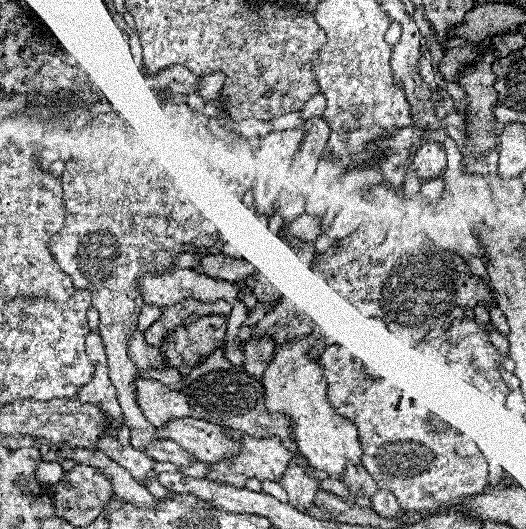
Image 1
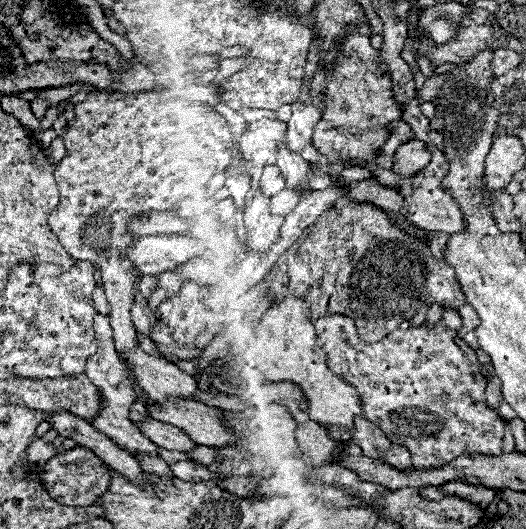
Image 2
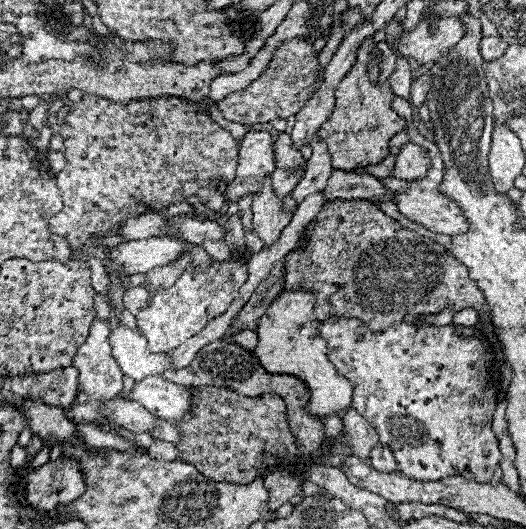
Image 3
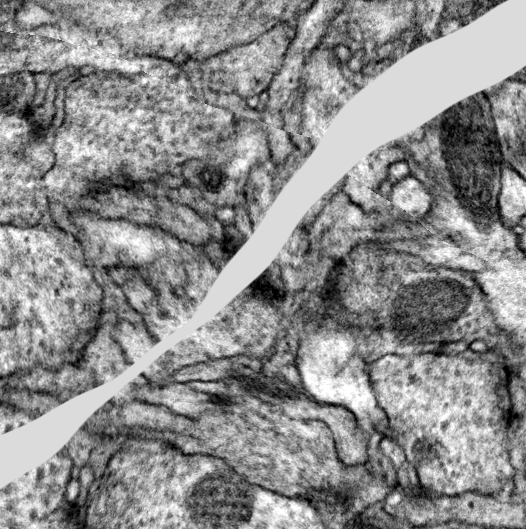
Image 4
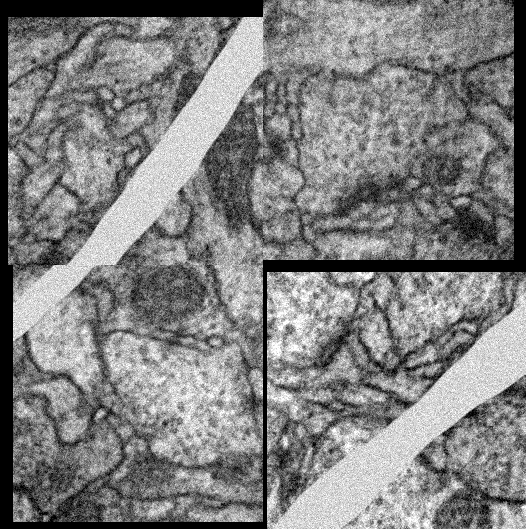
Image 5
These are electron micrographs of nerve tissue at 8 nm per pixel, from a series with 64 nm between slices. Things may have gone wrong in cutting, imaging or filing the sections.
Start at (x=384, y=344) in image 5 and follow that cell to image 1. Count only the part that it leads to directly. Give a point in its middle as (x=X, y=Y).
(x=160, y=405)

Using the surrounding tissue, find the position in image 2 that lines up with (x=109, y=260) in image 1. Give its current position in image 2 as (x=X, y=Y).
(x=111, y=232)

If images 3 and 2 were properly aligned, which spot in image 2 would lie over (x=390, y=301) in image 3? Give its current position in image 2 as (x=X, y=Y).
(x=380, y=308)

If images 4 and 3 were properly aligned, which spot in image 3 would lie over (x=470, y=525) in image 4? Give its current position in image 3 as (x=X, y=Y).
(x=456, y=513)

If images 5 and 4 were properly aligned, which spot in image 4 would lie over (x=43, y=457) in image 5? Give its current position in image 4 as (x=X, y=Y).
(x=327, y=474)

